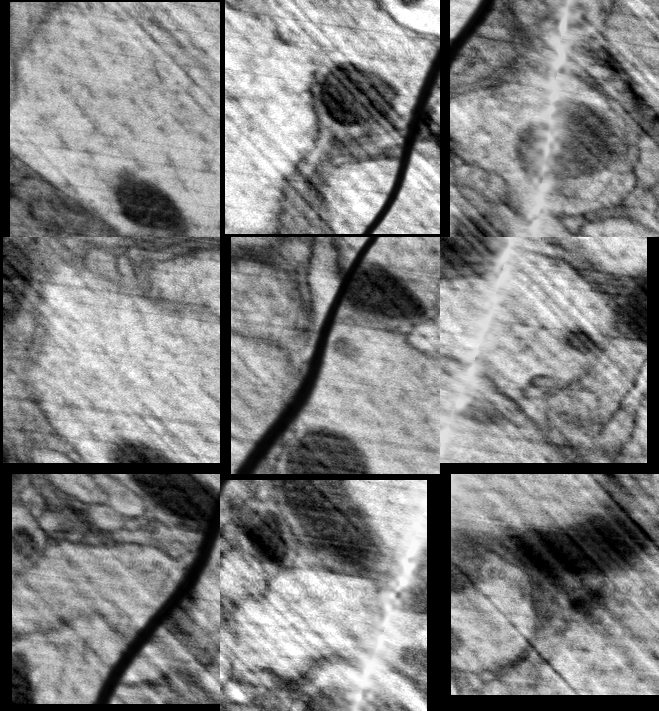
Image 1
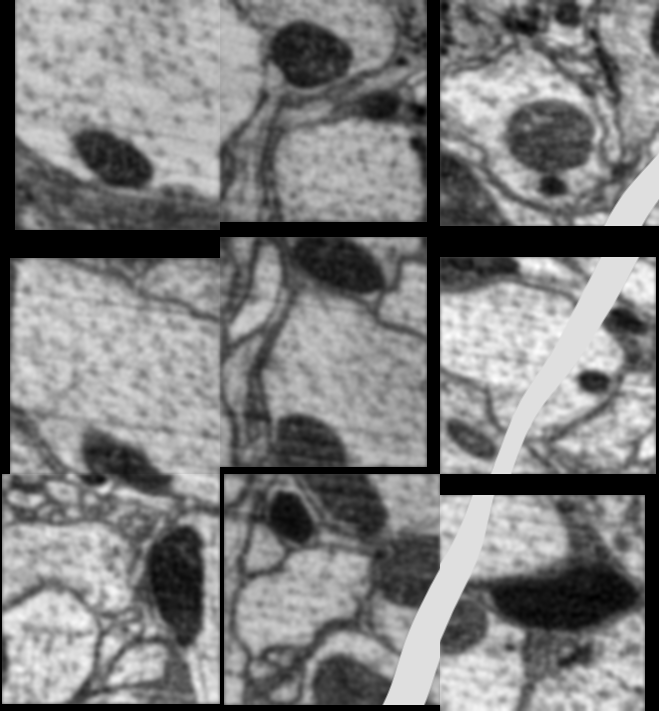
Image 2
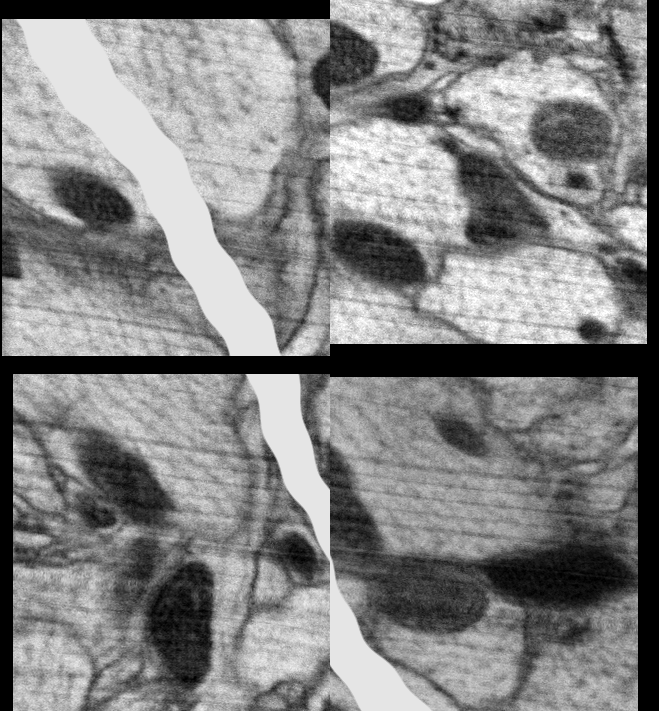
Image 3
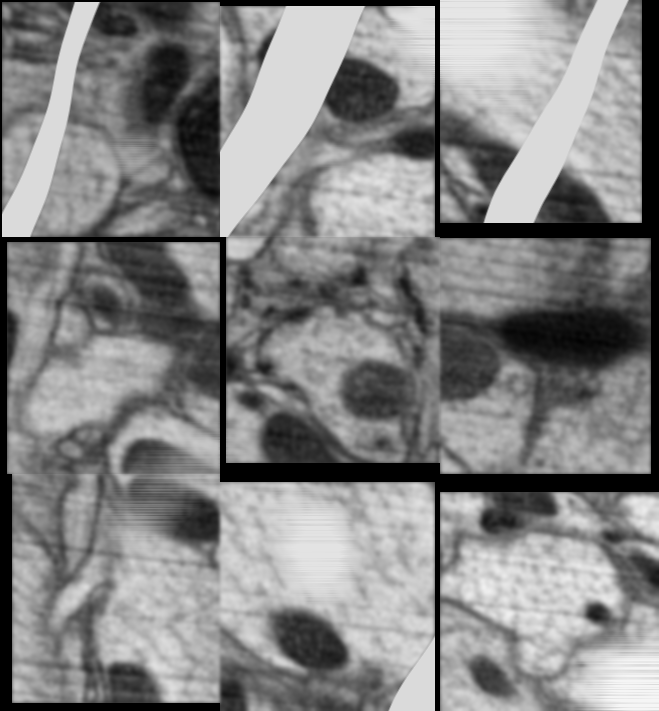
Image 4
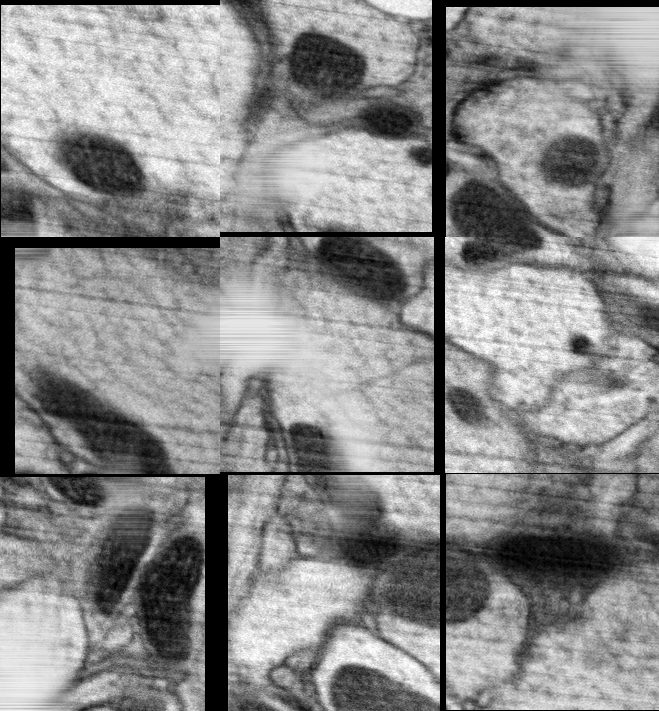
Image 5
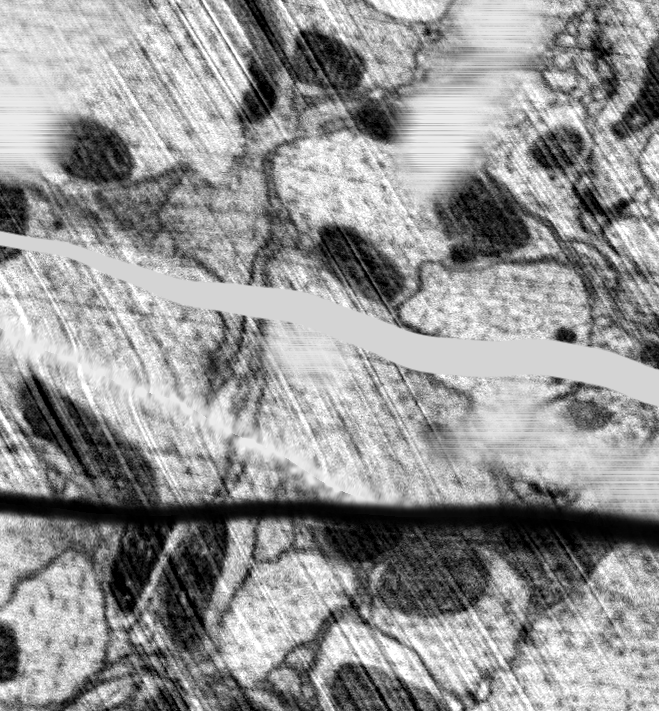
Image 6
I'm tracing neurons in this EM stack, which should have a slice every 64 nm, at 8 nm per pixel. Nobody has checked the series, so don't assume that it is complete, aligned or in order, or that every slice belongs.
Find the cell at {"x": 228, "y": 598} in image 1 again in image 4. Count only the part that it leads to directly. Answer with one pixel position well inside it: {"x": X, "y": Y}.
{"x": 74, "y": 328}

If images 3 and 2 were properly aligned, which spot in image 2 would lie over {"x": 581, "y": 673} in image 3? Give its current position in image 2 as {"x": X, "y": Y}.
{"x": 580, "y": 695}

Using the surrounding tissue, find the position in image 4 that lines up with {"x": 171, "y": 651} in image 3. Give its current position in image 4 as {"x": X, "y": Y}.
{"x": 199, "y": 163}

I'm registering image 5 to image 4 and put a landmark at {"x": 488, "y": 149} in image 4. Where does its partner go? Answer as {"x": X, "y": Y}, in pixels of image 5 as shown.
{"x": 100, "y": 420}

